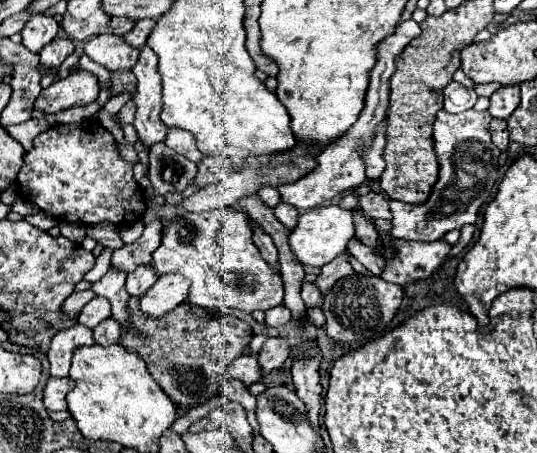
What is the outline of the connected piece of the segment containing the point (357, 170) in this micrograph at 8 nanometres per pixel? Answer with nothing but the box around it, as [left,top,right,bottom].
[278,18,420,210]

